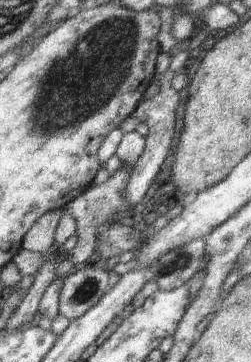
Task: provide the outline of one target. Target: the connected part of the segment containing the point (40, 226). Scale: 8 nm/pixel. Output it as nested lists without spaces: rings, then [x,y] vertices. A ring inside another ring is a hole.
[[[61,208],[48,211],[48,213],[44,213],[44,215],[36,219],[36,223],[24,235],[21,249],[40,253],[43,256],[48,251],[52,251],[53,246],[56,246],[54,239],[55,229],[58,227],[62,214]]]

